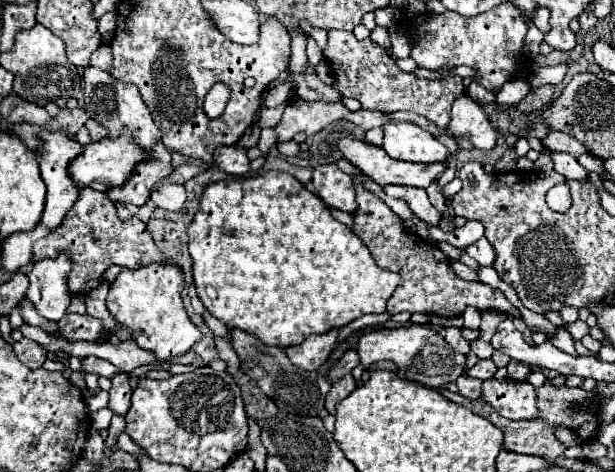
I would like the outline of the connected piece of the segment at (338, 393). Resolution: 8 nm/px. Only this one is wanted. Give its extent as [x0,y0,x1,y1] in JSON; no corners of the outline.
[325,374,357,414]

